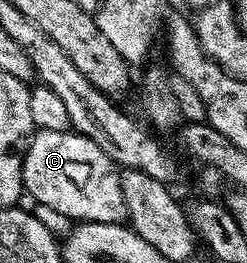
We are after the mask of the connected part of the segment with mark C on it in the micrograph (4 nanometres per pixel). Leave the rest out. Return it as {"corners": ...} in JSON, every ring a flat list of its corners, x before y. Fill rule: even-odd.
{"corners":[[39,130,24,152,24,191,32,200,64,214,69,222,119,224,127,221,121,169,90,138,75,130]]}

